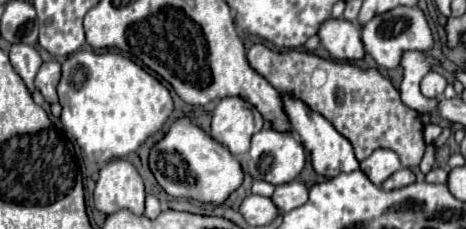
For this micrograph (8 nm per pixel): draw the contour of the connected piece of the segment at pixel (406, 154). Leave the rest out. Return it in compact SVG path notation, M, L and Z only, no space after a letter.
M253 44L247 50L247 62L281 94L301 100L313 112L327 118L339 134L349 138L359 160L365 160L377 148L389 148L399 154L403 168L419 166L425 150L421 116L401 102L399 92L377 70L361 70L349 62L323 60L311 52L273 52L265 44Z

